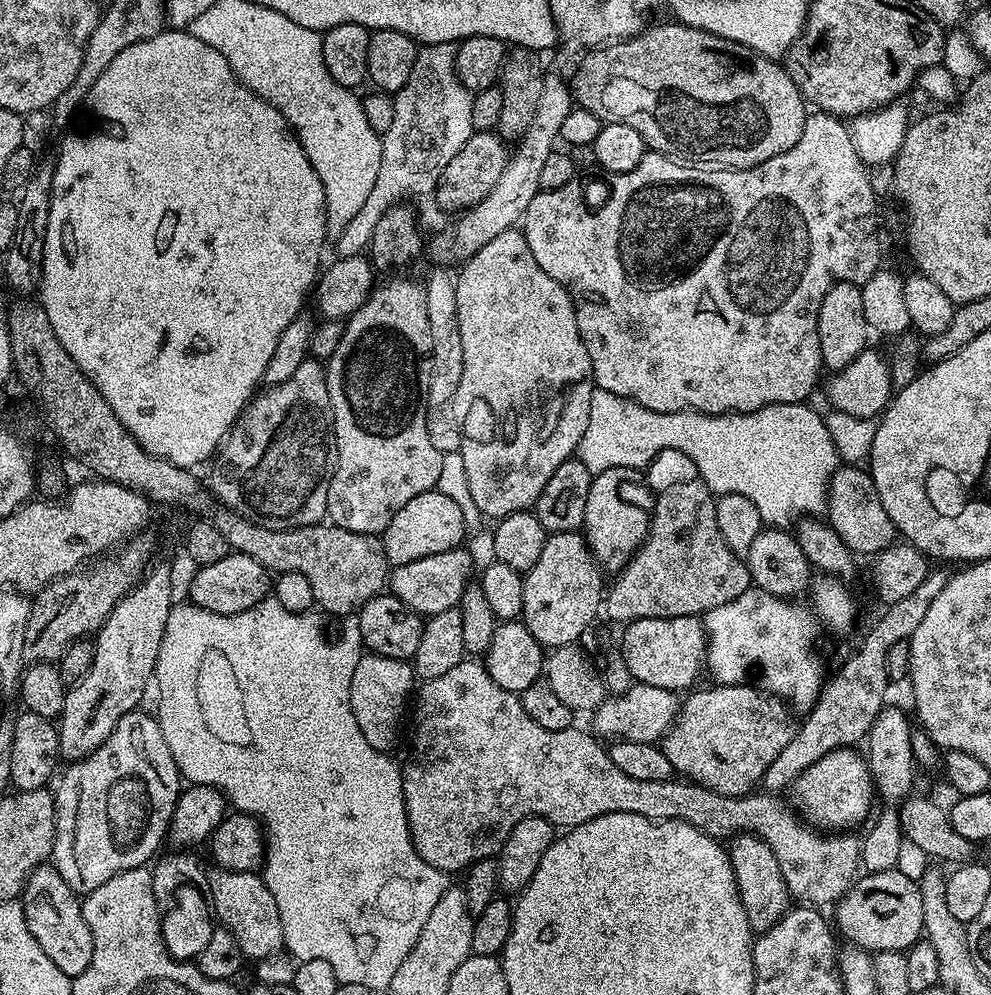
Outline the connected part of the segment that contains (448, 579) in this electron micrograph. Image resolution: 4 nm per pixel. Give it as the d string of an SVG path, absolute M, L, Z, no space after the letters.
M464 546L451 548L442 554L426 554L426 558L395 565L388 573L387 587L391 595L424 618L457 607L466 586L473 579L472 556L466 549Z

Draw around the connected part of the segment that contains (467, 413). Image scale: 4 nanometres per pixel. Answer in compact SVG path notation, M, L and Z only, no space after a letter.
M515 227L507 228L498 238L490 238L478 254L463 261L456 272L457 278L457 312L459 333L462 334L463 369L462 380L454 398L454 410L460 420L462 466L466 466L466 482L470 486L470 498L474 498L474 506L478 506L481 517L499 518L515 512L527 512L535 509L536 500L546 490L546 482L554 475L554 470L562 466L562 462L576 456L576 447L582 442L582 434L586 434L586 422L590 422L590 394L594 387L590 354L580 337L576 311L572 299L561 284L554 282L538 262L534 262L534 254L530 254L530 246L526 242L523 231Z

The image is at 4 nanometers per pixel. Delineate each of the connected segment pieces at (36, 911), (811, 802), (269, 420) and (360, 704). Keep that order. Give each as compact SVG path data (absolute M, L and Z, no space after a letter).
M45 862L28 875L22 893L24 905L24 921L34 934L34 942L42 946L46 958L62 970L62 974L75 978L90 966L90 958L94 954L94 942L90 934L90 926L86 926L86 918L80 909L81 901L72 887L65 882L62 874L51 863Z
M855 747L839 748L830 754L826 754L814 762L814 766L810 766L810 770L806 770L799 776L795 782L790 785L790 800L793 805L813 825L819 826L824 830L852 830L855 824L860 824L864 819L869 819L868 811L872 808L872 800L874 801L874 785L872 782L872 774L868 771L868 762L863 755L856 753Z
M309 358L290 374L290 378L286 378L286 382L265 387L248 402L215 453L216 469L212 472L210 491L227 511L236 512L270 530L319 524L328 510L328 491L332 472L336 469L335 451L328 374L321 361Z
M369 652L361 655L351 679L350 702L355 722L358 723L363 738L370 743L370 746L383 752L390 750L388 748L398 734L403 716L405 719L415 686L416 675L409 661L386 658Z

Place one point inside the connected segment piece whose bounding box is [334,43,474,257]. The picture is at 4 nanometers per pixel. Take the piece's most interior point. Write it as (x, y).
(432, 121)

